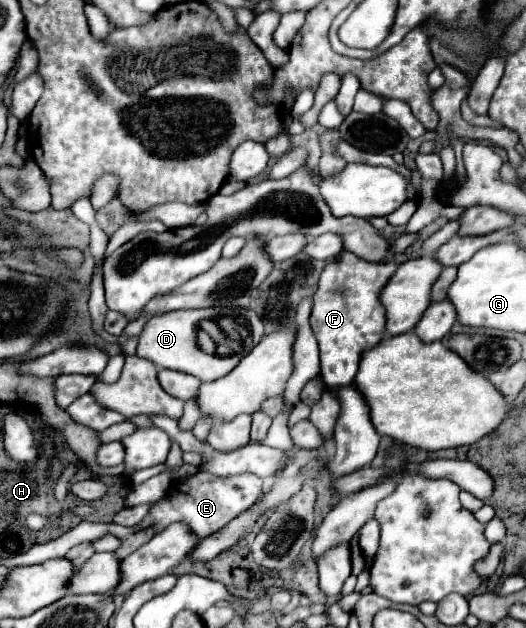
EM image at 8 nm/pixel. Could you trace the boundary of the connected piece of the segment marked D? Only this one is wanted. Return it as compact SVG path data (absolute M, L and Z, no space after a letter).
M200 308L200 310L174 310L174 312L166 312L166 314L160 314L160 316L152 316L142 332L138 334L138 346L136 346L136 356L156 364L158 370L162 368L168 368L168 370L176 370L176 372L188 372L192 376L196 376L198 380L202 382L212 382L216 378L222 378L226 376L236 364L238 360L252 348L260 342L262 338L262 328L260 328L260 322L258 326L252 326L254 334L252 334L252 342L248 342L248 348L244 348L242 352L238 354L232 354L232 356L210 356L206 352L200 350L198 342L196 342L196 326L200 320L204 318L218 318L222 316L222 310L220 308Z

